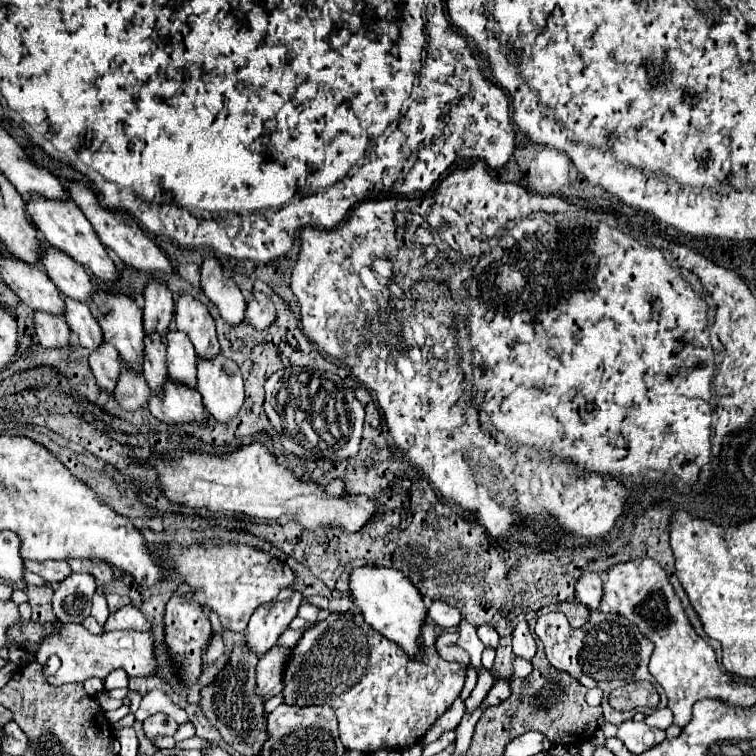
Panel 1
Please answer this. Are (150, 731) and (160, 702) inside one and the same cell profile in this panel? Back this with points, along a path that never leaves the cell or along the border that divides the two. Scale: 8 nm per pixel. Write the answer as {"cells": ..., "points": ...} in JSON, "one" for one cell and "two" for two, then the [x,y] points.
{"cells":"two","points":[[143,722],[149,716],[154,716],[158,713],[163,713],[167,716],[173,717],[178,722],[178,725]]}

